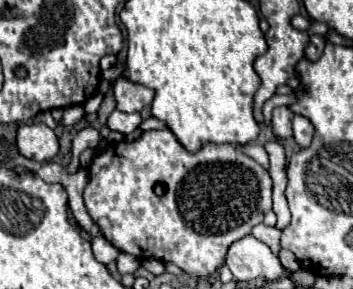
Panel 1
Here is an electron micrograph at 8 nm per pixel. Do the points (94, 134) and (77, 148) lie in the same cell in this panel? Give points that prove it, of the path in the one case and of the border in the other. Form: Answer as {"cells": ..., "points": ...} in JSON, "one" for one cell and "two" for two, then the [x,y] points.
{"cells":"one","points":[[83,137]]}

